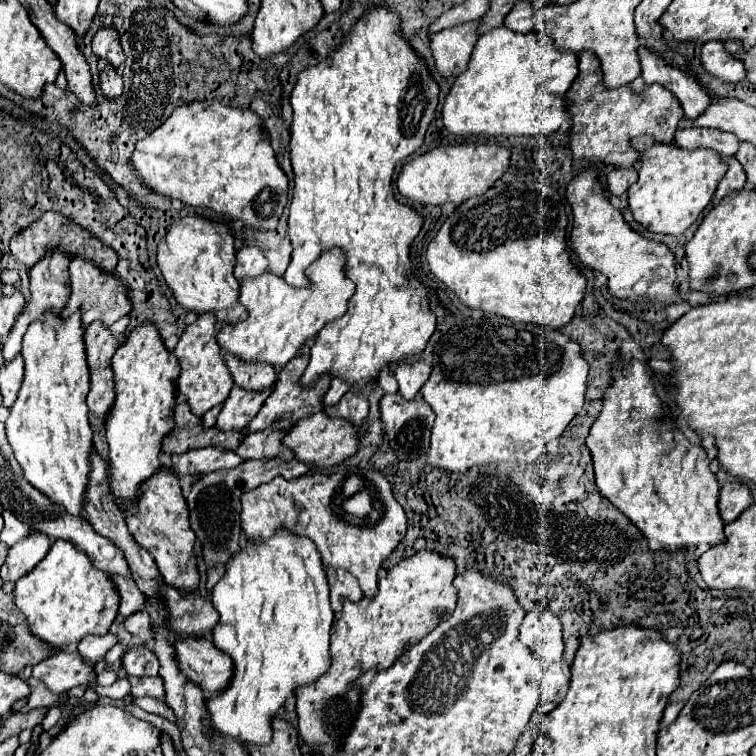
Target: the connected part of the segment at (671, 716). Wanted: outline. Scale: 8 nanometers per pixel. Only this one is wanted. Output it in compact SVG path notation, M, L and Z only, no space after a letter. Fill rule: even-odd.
M672 702L672 704L668 704L666 710L664 710L664 718L662 718L660 726L662 726L662 728L664 728L664 726L670 726L670 724L676 720L678 712L682 710L682 706L684 706L684 702Z

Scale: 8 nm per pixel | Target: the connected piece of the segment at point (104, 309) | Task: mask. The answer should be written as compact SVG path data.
M72 258L70 284L72 284L72 294L70 294L70 300L68 300L62 316L66 318L72 312L82 310L82 328L86 328L94 320L102 320L106 326L110 326L132 310L130 300L128 300L128 288L124 288L124 282L118 280L118 276L114 272L100 272L100 268L96 268L96 264L92 264L92 260Z

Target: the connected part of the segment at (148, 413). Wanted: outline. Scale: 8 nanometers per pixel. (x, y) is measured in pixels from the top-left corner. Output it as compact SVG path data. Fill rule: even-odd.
M146 322L138 326L116 350L112 368L116 400L106 418L106 440L110 448L108 478L112 502L122 508L122 504L130 504L138 496L140 484L162 466L158 454L162 450L164 436L174 430L172 408L176 406L176 380L180 376L180 364L176 356L164 348L154 324Z

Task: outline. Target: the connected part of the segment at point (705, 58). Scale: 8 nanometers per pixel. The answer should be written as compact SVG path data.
M712 40L702 46L702 64L710 74L726 82L740 82L746 76L742 60L732 58L720 40Z

